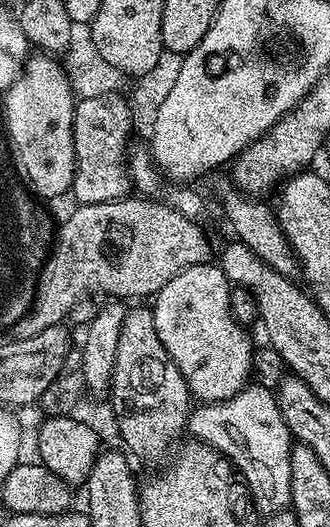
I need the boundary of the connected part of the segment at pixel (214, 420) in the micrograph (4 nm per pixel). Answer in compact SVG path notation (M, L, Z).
M256 382L248 383L247 387L228 400L222 400L216 404L200 403L189 417L189 432L195 435L192 437L196 441L208 444L211 448L218 450L222 456L227 457L244 479L249 476L257 478L257 462L259 460L263 464L273 462L271 468L281 468L281 466L277 466L277 462L283 462L283 458L277 448L269 448L269 442L285 442L285 454L291 454L293 447L293 437L291 431L287 429L287 423L283 417L283 411L279 408L276 393Z

